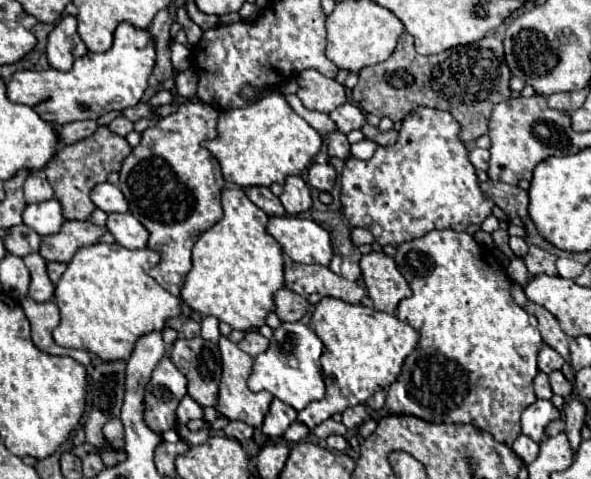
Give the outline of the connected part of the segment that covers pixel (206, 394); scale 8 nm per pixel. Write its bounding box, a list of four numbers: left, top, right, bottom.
[171,337,221,407]

